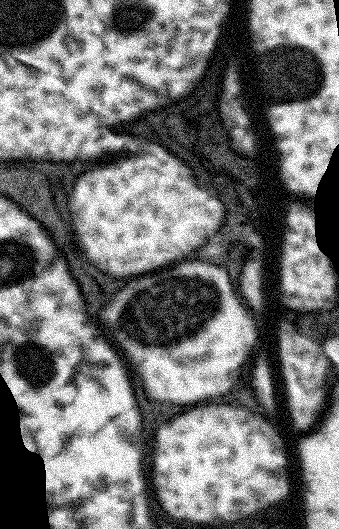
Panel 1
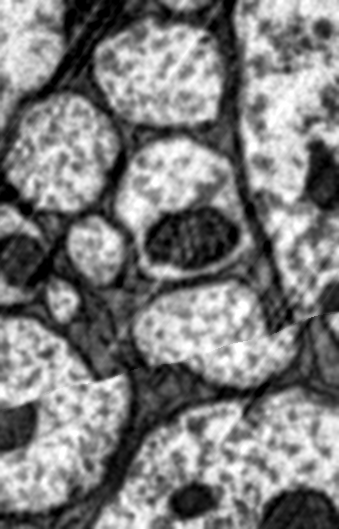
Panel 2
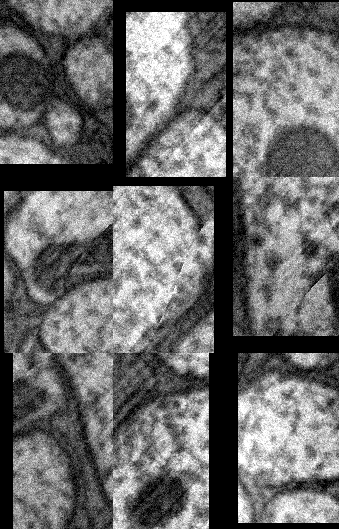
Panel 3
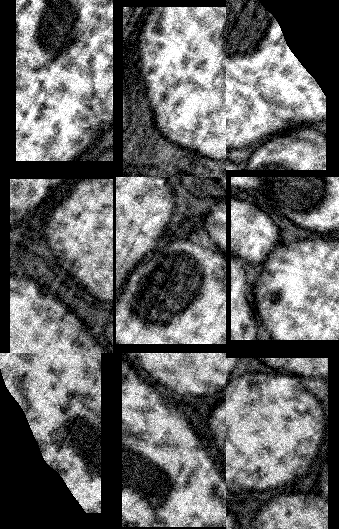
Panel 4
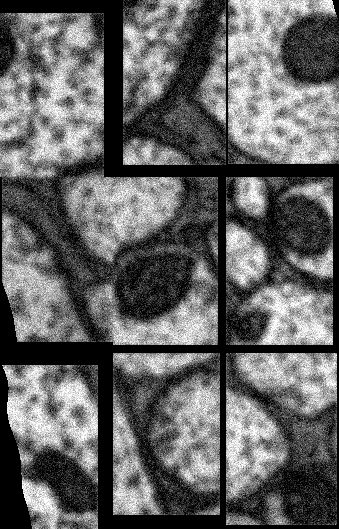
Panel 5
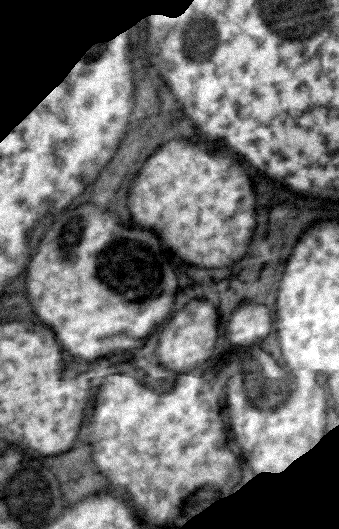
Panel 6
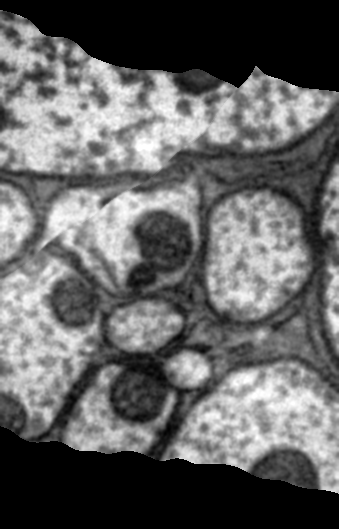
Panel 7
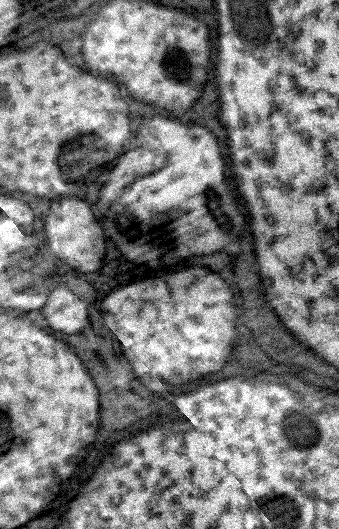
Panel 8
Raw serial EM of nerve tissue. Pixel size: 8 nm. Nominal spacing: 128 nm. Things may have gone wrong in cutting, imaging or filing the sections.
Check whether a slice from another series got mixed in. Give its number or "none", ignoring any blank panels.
none

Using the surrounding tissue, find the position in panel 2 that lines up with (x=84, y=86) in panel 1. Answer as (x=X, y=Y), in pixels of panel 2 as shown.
(x=249, y=438)

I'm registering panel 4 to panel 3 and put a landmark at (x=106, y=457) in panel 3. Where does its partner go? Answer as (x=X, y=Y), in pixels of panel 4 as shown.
(x=45, y=315)

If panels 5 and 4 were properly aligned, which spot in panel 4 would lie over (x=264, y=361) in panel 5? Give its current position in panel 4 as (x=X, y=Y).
(x=297, y=320)

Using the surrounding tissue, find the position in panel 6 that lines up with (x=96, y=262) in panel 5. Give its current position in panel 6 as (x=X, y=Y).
(x=116, y=200)

